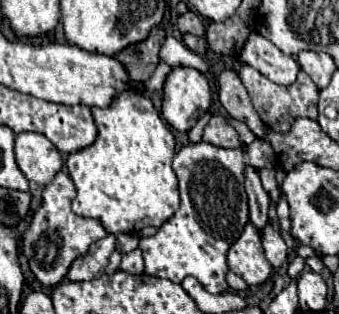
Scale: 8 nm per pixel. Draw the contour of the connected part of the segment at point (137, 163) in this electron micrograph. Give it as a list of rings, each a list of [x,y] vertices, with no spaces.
[[[125,89],[125,91],[121,91],[119,95],[115,95],[113,101],[111,101],[111,105],[105,107],[105,109],[101,109],[101,107],[91,107],[91,113],[93,113],[95,125],[97,125],[97,129],[99,129],[97,139],[95,139],[89,147],[83,147],[83,149],[79,149],[79,151],[75,151],[75,153],[71,153],[71,155],[67,157],[69,175],[71,175],[71,179],[73,179],[75,187],[77,187],[77,197],[73,199],[73,211],[75,211],[77,215],[83,215],[83,217],[99,219],[99,221],[103,223],[103,227],[105,227],[109,233],[115,233],[115,235],[117,235],[117,233],[131,233],[131,235],[135,235],[135,233],[139,233],[139,231],[141,231],[143,227],[147,227],[147,225],[159,227],[161,223],[165,223],[165,221],[179,209],[177,177],[175,177],[175,173],[173,173],[173,169],[171,169],[171,161],[173,161],[173,155],[175,155],[175,137],[173,137],[169,125],[167,125],[167,123],[161,119],[161,115],[155,111],[151,99],[147,99],[143,93],[131,91],[131,89]]]

